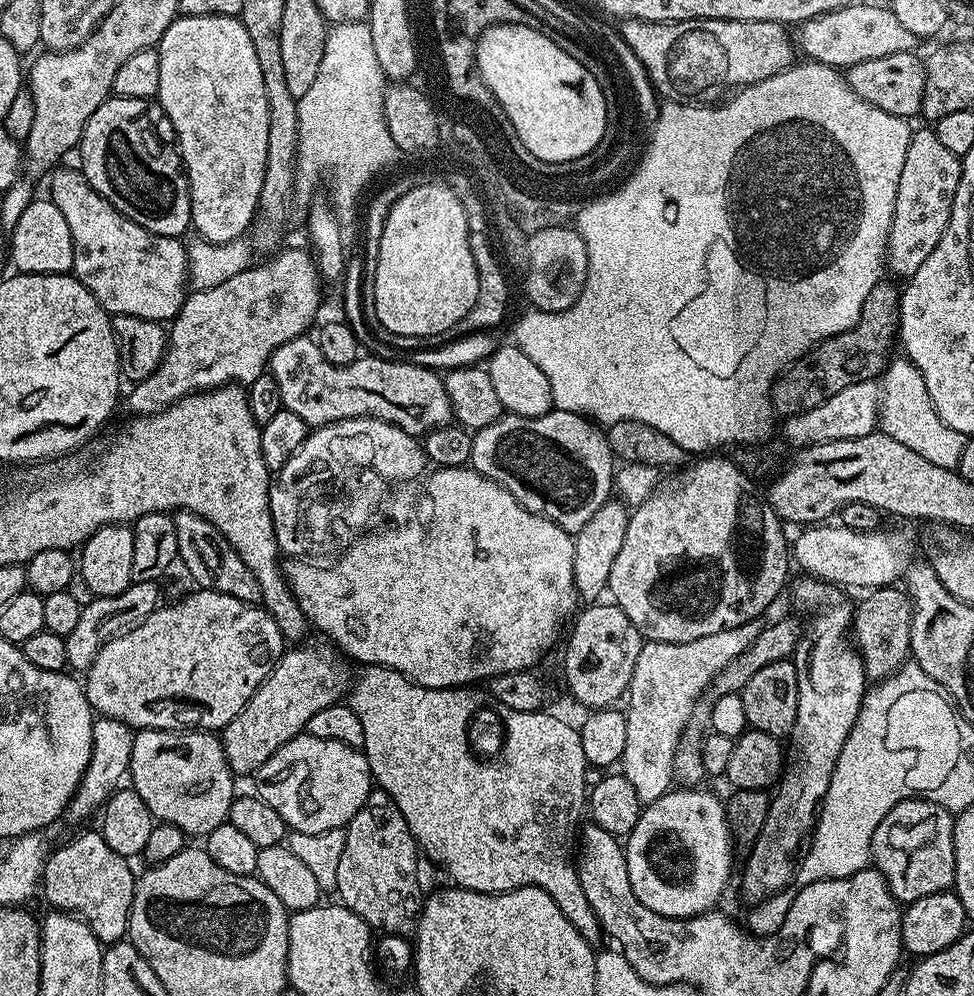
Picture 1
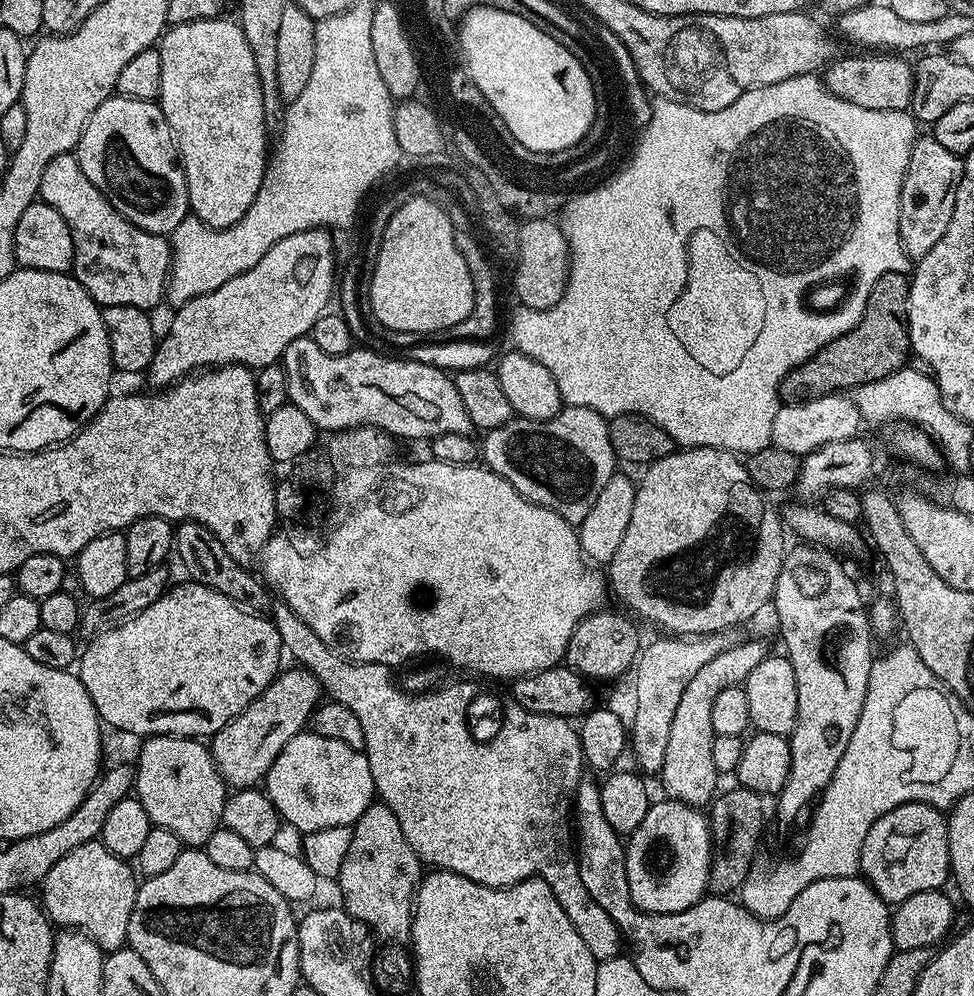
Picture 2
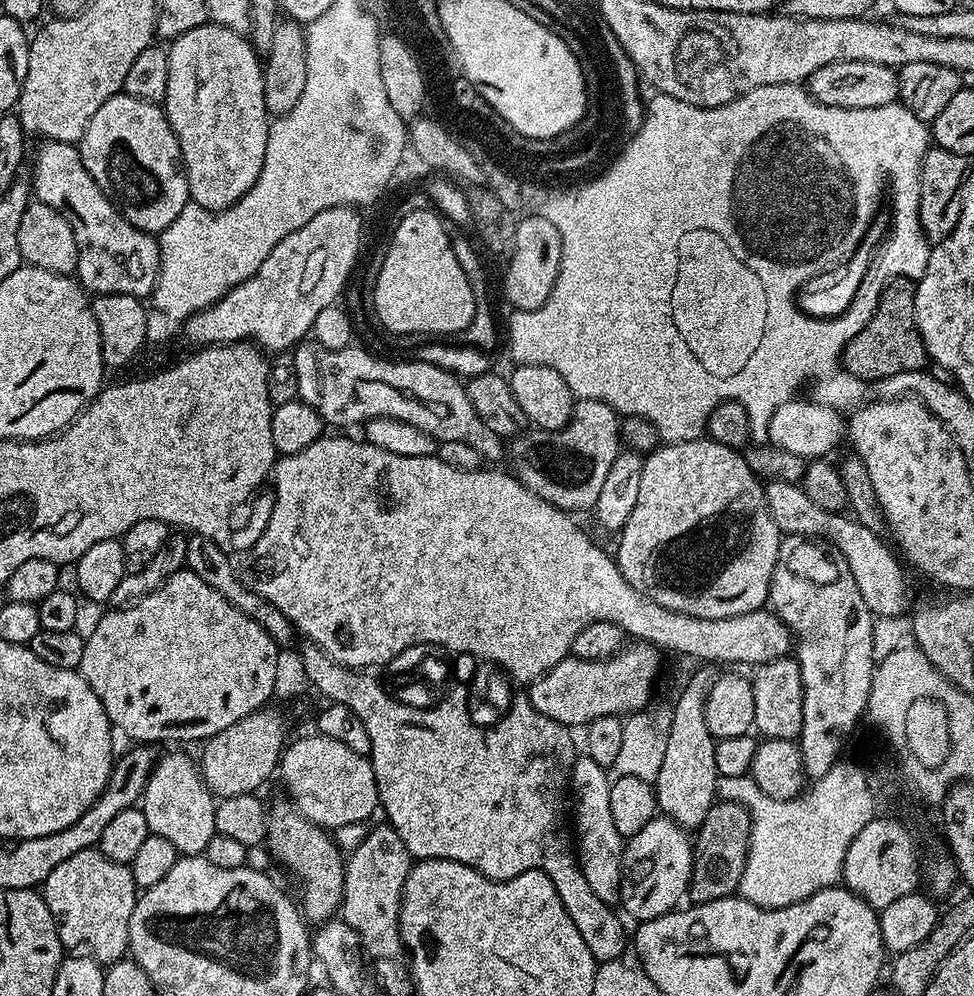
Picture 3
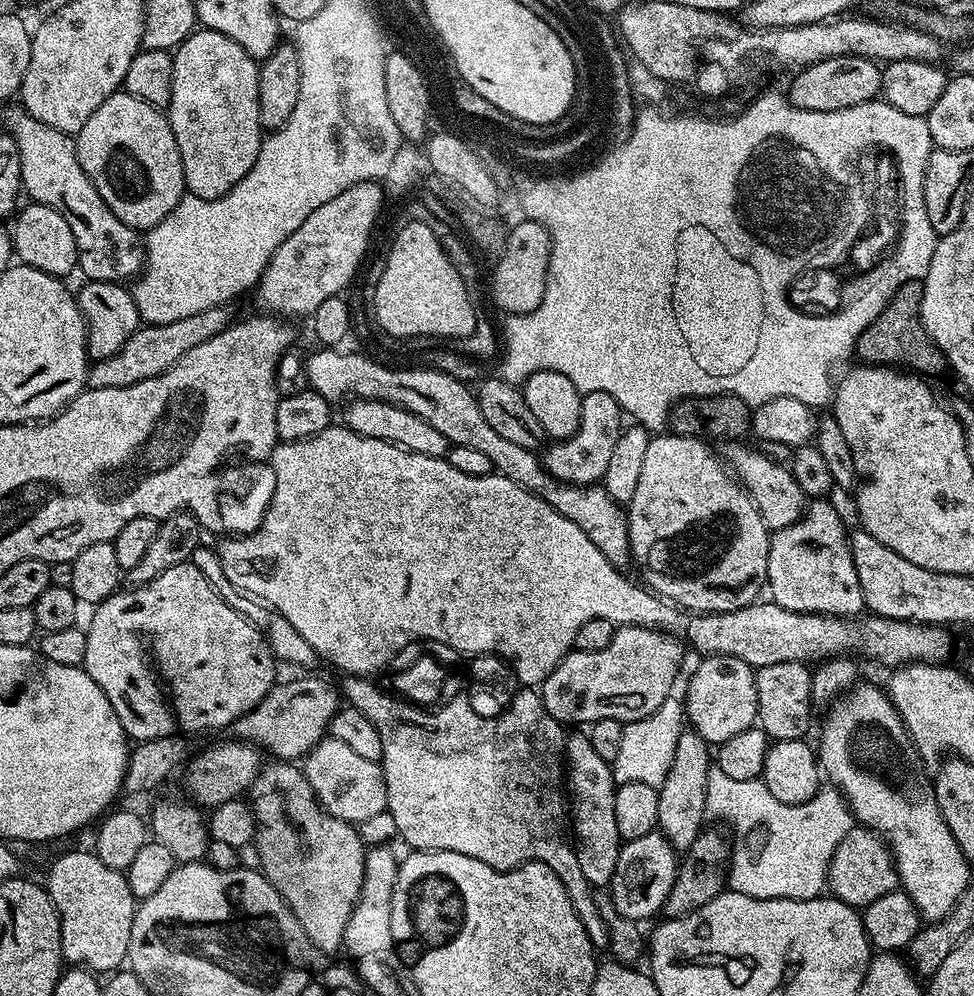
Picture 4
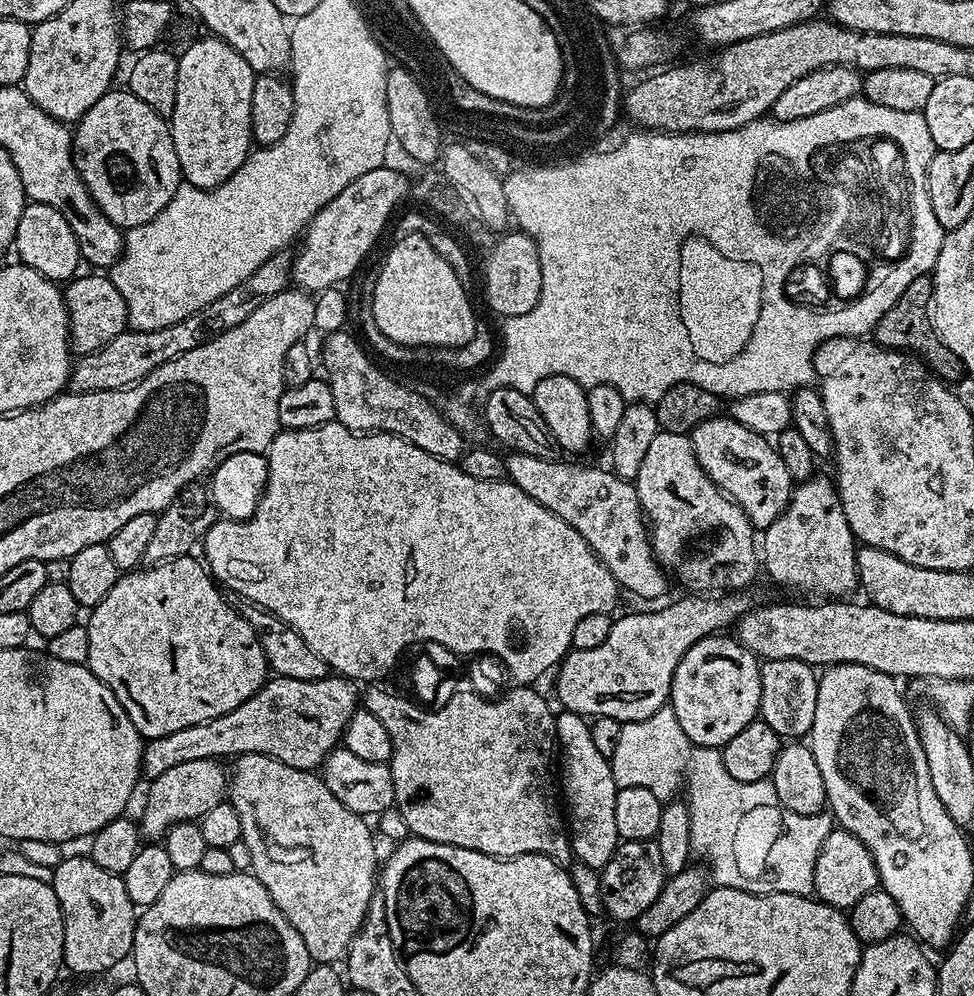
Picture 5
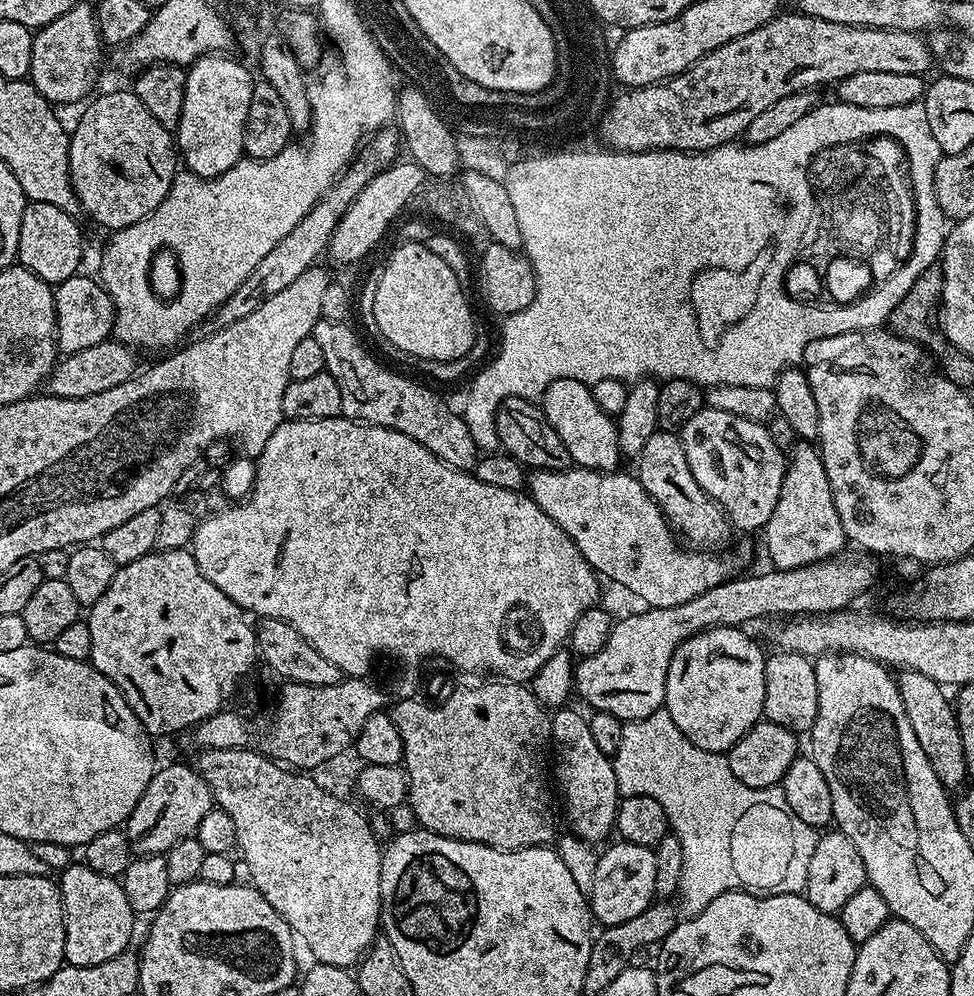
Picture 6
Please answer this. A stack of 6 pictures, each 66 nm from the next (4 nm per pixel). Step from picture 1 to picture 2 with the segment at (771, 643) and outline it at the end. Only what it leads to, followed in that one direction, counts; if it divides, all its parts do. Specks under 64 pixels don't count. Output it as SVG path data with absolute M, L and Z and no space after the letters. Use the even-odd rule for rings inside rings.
M752 640L749 644L734 644L722 654L710 658L698 674L690 680L682 699L678 702L678 710L674 710L674 722L670 722L670 739L666 742L666 758L658 773L660 784L664 787L663 795L670 800L693 806L711 805L717 795L716 779L718 773L714 766L714 702L722 690L743 685L744 679L765 660L770 648L764 640Z

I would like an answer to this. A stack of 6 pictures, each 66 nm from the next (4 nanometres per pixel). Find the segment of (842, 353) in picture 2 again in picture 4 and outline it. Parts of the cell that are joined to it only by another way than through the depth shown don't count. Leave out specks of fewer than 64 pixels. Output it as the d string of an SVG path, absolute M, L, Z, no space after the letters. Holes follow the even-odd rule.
M911 280L897 288L886 310L882 310L879 318L866 326L866 330L862 330L856 340L855 355L860 355L859 359L865 364L907 366L913 373L924 378L933 378L932 376L940 376L946 372L944 353L938 350L920 321L920 303L923 297L924 286L919 280Z

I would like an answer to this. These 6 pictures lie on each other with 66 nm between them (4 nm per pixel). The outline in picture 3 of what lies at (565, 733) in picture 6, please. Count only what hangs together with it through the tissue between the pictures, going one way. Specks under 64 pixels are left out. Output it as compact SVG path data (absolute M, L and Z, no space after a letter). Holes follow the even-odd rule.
M587 754L577 755L572 763L570 781L570 796L574 801L574 832L578 837L574 851L590 890L594 890L594 894L598 894L598 898L609 906L620 899L620 867L626 843L625 837L620 836L614 827L614 817L610 814L611 785L609 769L598 766L598 762Z

